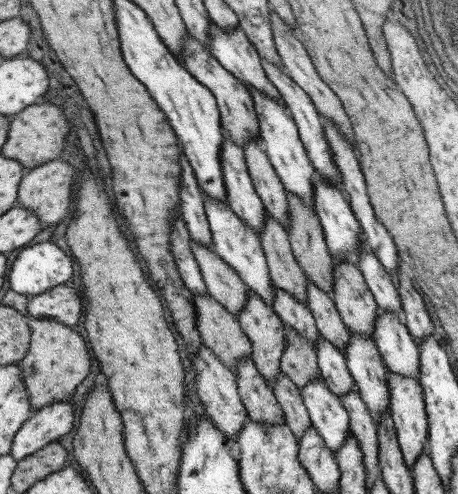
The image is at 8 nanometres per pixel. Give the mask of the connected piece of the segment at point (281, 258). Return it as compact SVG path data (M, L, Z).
M266 211L259 240L268 263L271 281L307 304L308 279L293 255L287 235L287 230L279 224L279 220Z

